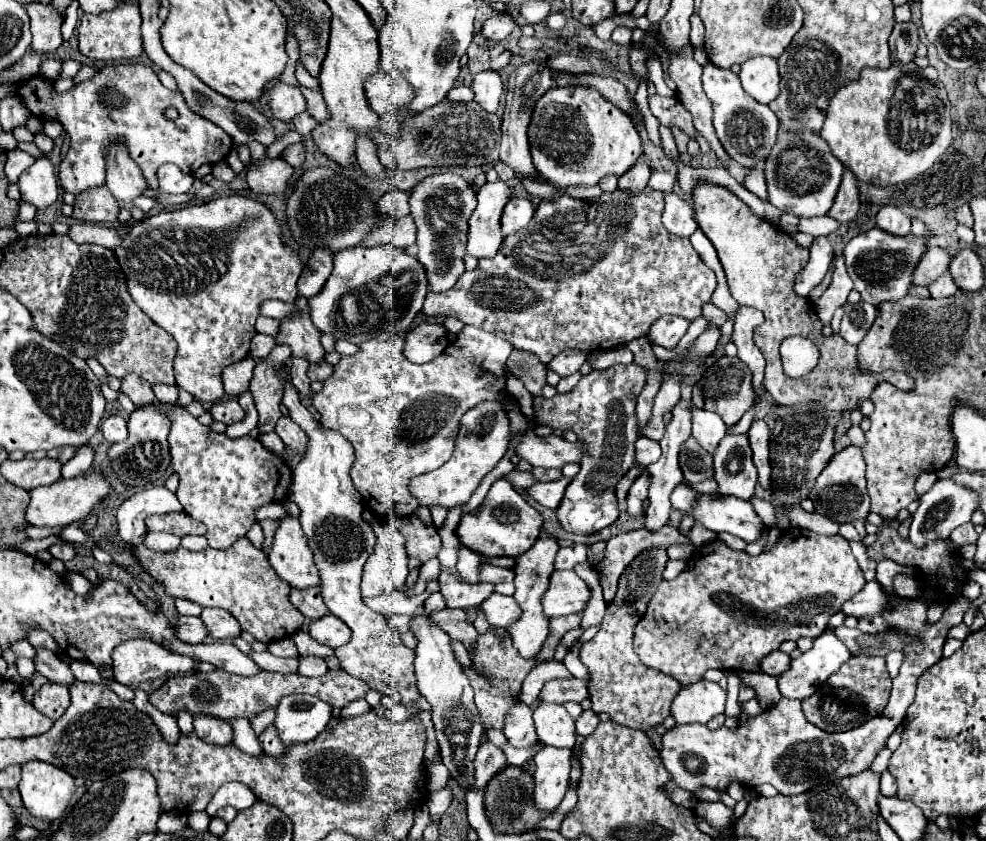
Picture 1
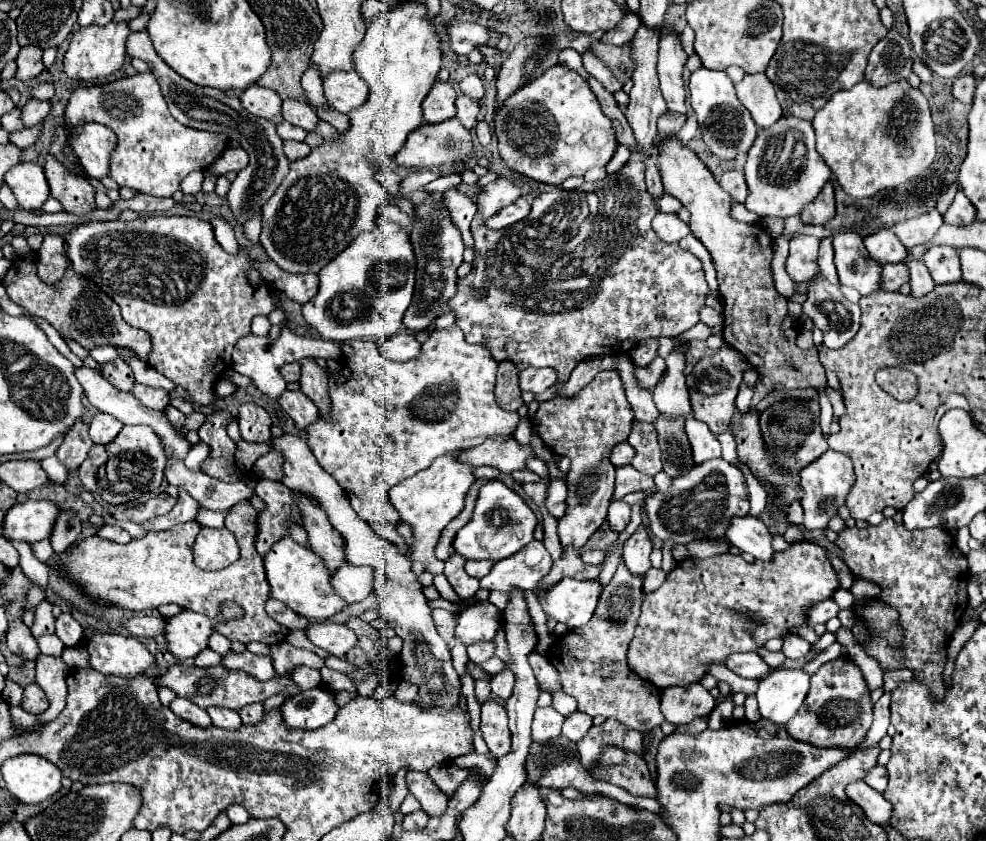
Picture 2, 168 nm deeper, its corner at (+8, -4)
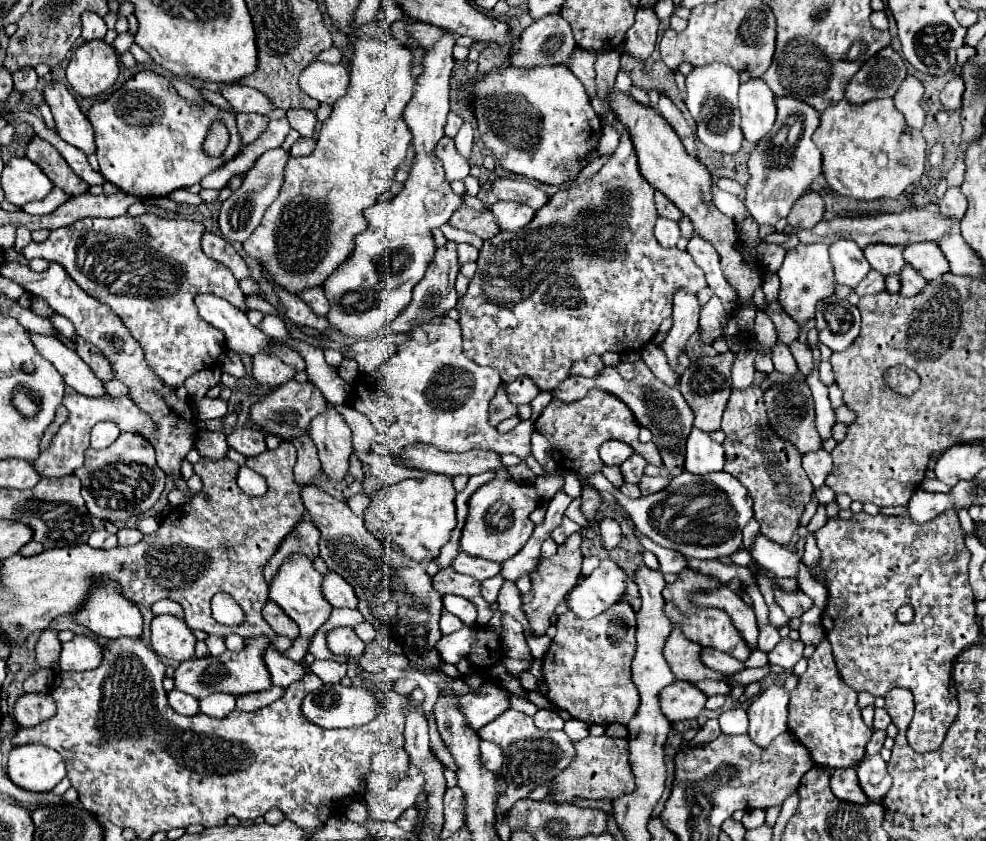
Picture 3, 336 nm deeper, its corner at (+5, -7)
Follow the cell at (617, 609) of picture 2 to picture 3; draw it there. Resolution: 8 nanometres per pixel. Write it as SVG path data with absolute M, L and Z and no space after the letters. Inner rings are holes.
M622 598L598 618L582 624L574 614L566 612L558 616L556 628L558 634L546 652L542 666L548 700L586 724L628 724L640 706L640 694L632 682L630 670L634 658L636 612L628 600Z

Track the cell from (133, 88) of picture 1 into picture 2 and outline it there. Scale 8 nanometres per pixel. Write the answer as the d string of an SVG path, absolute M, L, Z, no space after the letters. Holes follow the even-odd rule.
M151 71L107 85L75 89L67 103L65 123L81 125L87 121L111 127L111 131L117 135L117 149L111 153L109 179L113 179L119 187L131 187L153 197L171 197L189 173L207 169L227 147L225 135L197 131L173 119Z

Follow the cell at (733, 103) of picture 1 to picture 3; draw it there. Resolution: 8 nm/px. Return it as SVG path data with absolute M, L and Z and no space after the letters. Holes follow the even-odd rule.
M710 64L694 68L686 76L686 106L692 118L698 124L698 138L704 146L720 154L736 154L742 146L744 134L740 128L740 110L738 110L738 72L730 70L726 64Z

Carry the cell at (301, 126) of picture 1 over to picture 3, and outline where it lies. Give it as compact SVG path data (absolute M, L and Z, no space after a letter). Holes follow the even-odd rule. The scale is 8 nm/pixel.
M290 110L288 112L288 122L294 130L298 130L302 136L312 136L316 128L316 114L310 110Z

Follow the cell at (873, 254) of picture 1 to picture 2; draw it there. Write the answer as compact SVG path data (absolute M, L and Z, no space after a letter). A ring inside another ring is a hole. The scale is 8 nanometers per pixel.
M837 233L833 235L835 267L839 283L857 289L861 295L879 291L881 265L865 255L863 237L857 233Z

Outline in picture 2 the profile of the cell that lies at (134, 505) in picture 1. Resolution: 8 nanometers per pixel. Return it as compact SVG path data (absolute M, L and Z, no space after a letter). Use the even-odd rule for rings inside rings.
M103 525L97 529L97 535L103 539L109 539L109 541L115 541L115 543L129 543L131 541L131 539L123 539L123 535L129 535L129 533L117 525Z

